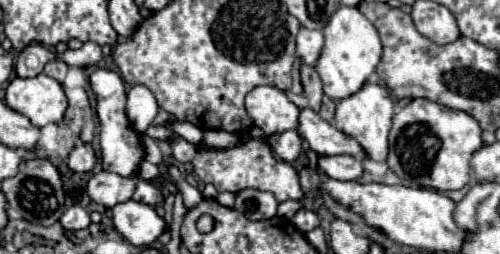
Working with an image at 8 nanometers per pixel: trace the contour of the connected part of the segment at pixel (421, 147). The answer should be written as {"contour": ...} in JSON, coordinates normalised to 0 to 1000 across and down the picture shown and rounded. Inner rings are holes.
{"contour":[[[830,386],[786,457],[774,646],[798,701],[822,709],[834,732],[918,748],[938,724],[938,630],[962,575],[962,496],[946,457],[850,386]]]}

